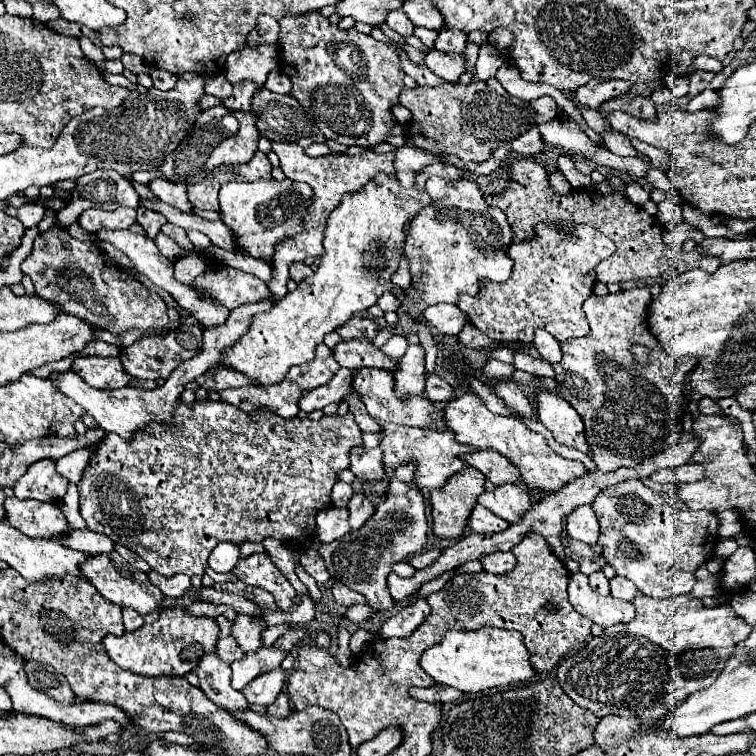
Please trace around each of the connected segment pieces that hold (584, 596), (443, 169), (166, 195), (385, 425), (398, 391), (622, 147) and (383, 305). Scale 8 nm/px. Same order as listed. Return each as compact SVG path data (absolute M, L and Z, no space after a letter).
M580 572L570 576L568 598L570 598L570 604L576 608L576 612L590 618L594 624L602 628L614 626L614 624L626 624L634 618L632 602L618 600L614 596L596 594L588 584L588 576Z
M434 160L432 166L426 166L418 178L416 178L416 188L424 188L426 180L432 178L432 176L438 176L438 178L448 178L448 180L460 180L460 172L456 166L450 166L446 162L440 162L440 160Z
M154 178L148 188L168 206L176 206L182 212L192 212L192 202L188 200L188 192L184 184L174 184L164 178Z
M380 422L382 430L384 430L384 438L380 442L380 448L384 452L384 464L386 464L386 478L378 484L366 484L364 486L364 492L370 494L370 496L384 496L386 494L386 488L388 488L388 482L392 478L392 470L398 466L398 464L404 464L404 462L416 462L418 464L418 470L416 470L416 486L422 486L432 490L432 488L442 488L444 482L454 476L456 472L464 470L466 464L464 460L460 460L460 454L466 454L466 452L472 452L476 450L474 446L470 444L460 444L456 442L454 434L448 432L448 430L442 430L442 432L434 432L434 430L422 430L422 428L406 428L406 426L396 426L396 424L390 424L390 422Z
M408 346L402 356L400 370L394 372L394 394L398 398L408 398L410 394L424 392L424 348Z
M608 132L608 134L602 134L602 138L604 138L604 144L606 144L606 148L608 148L610 152L614 152L614 154L618 154L618 156L639 157L651 166L650 160L645 155L638 153L636 148L630 144L628 136L624 136L624 134L620 134L620 132L614 132L614 134Z
M388 292L388 294L382 294L382 296L380 296L378 306L380 306L382 312L396 312L398 306L400 306L400 300L398 300L392 292Z

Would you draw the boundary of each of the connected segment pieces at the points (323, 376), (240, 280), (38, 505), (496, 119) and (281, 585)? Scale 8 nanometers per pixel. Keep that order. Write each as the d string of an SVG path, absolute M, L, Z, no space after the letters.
M320 344L316 348L316 356L314 356L312 362L292 368L286 374L286 378L282 382L278 382L278 384L272 384L272 386L244 386L244 388L236 388L236 390L220 390L218 394L220 394L222 402L230 402L230 404L234 404L234 406L238 406L238 408L242 408L246 412L256 410L256 406L268 406L268 408L276 410L276 414L280 414L282 418L292 418L292 416L296 416L300 412L298 402L302 398L302 392L310 392L316 386L332 380L332 376L338 370L340 370L340 364L334 360L332 350L326 344Z
M212 266L208 274L196 278L194 288L220 300L230 310L272 298L272 292L264 280L230 266Z
M6 498L6 524L18 528L30 538L52 540L70 532L70 524L60 506L40 500Z
M496 78L486 82L478 80L468 86L444 84L438 88L404 88L400 104L406 106L414 118L408 124L408 138L426 152L456 154L464 162L484 162L490 152L504 142L510 142L530 130L532 126L550 122L560 114L566 116L560 104L552 96L540 96L536 100L518 100L510 96Z
M266 552L262 554L252 554L246 560L240 560L236 564L236 568L232 570L244 584L248 586L258 586L268 590L274 600L276 606L280 610L290 610L294 600L296 600L296 592L290 586L290 582L286 580L286 576L272 564L272 560L266 556Z

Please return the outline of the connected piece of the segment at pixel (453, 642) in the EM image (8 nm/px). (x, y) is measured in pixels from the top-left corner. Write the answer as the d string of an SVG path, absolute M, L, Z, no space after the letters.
M500 628L446 632L440 644L434 644L422 654L422 668L438 684L454 686L462 692L482 692L488 688L526 682L536 674L530 662L530 652L524 644L524 636L520 632Z

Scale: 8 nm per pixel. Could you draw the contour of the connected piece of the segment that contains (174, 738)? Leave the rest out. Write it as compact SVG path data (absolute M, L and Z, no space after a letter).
M167 732L160 740L165 744L175 743L182 746L192 745L194 743L194 740L190 736L179 732Z

